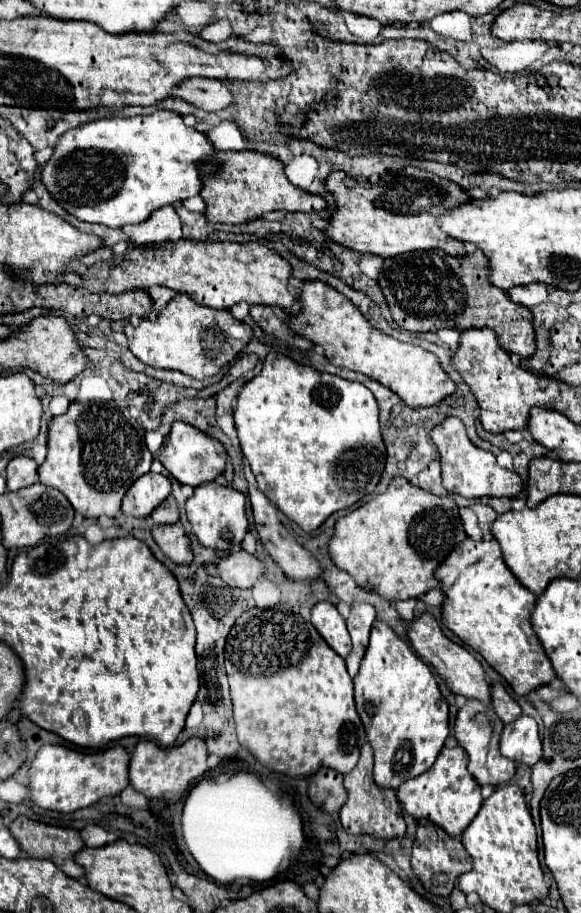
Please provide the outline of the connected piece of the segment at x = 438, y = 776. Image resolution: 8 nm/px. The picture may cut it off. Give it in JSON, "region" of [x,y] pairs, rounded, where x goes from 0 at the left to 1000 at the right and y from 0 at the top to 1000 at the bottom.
{"region":[[[793,817],[762,819],[735,846],[718,852],[707,852],[683,865],[683,874],[694,881],[697,889],[718,898],[738,898],[773,911],[773,916],[793,916],[804,903],[821,894],[828,885],[828,861],[804,846],[804,824]]]}

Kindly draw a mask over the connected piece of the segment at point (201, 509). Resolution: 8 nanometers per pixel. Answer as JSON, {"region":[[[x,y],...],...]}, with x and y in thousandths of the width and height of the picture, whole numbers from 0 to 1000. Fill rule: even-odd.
{"region":[[[356,528],[336,535],[332,543],[322,548],[322,567],[343,594],[370,602],[394,602],[398,596],[408,600],[429,581],[422,565],[422,543],[411,537],[398,532],[377,532],[373,528]]]}

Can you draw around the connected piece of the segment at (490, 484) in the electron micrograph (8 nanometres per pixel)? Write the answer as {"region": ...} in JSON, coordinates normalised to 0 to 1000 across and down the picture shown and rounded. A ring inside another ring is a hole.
{"region":[[[766,458],[756,467],[742,471],[742,482],[749,484],[756,493],[759,521],[762,521],[766,537],[800,543],[800,545],[828,545],[828,543],[886,545],[900,537],[900,528],[883,515],[862,513],[845,495],[828,493],[811,486],[811,482],[800,475],[800,467],[790,458]]]}

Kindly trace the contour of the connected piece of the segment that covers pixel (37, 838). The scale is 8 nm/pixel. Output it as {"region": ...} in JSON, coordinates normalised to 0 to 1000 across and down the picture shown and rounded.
{"region":[[[29,894],[19,900],[15,911],[26,920],[33,920],[29,924],[40,933],[46,933],[46,938],[88,942],[122,962],[146,959],[146,953],[126,942],[126,935],[146,929],[133,909],[84,905],[46,894]]]}

